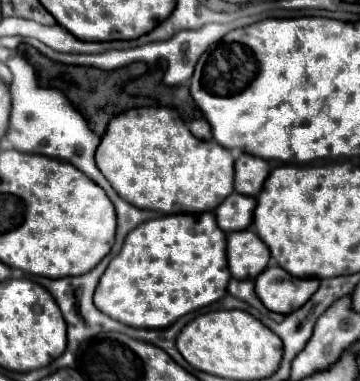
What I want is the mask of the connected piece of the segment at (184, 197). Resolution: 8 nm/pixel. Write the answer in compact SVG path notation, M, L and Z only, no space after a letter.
M145 106L133 108L111 118L107 132L95 154L97 166L109 184L121 198L147 210L161 214L185 214L185 212L213 212L233 192L233 164L231 150L219 146L215 140L199 140L183 124L175 108Z

